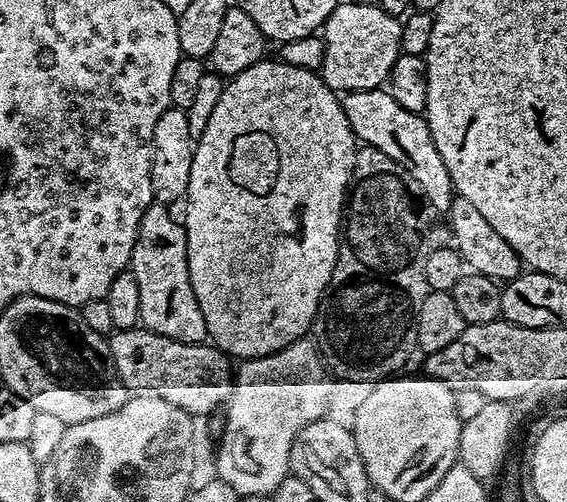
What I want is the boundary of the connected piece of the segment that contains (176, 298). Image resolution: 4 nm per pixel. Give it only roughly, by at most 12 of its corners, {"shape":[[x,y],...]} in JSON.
{"shape":[[155,203],[129,268],[140,321],[200,345],[208,334],[188,275],[186,226]]}

